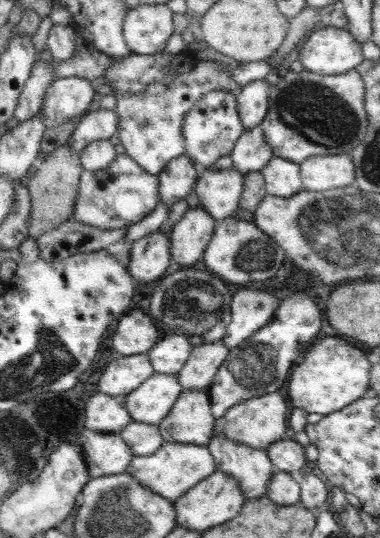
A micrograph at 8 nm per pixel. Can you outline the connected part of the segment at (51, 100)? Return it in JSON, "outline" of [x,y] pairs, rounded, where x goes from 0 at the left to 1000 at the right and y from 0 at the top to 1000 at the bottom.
{"outline":[[[205,143],[147,145],[116,169],[105,219],[121,240],[139,240],[232,208],[253,178],[245,152]]]}

